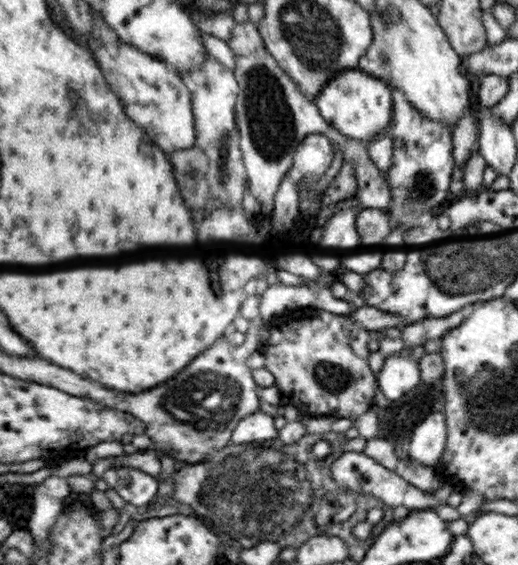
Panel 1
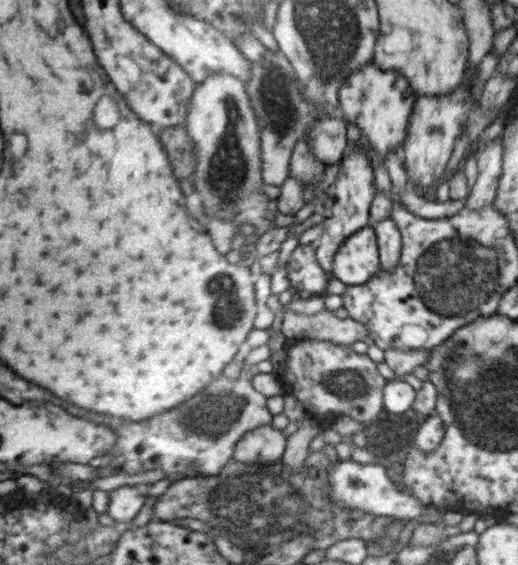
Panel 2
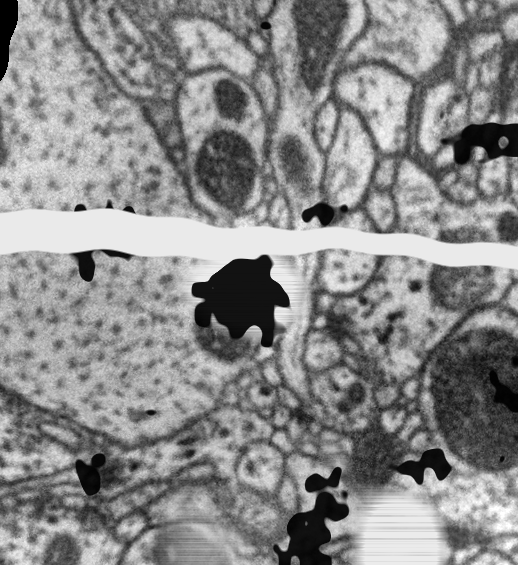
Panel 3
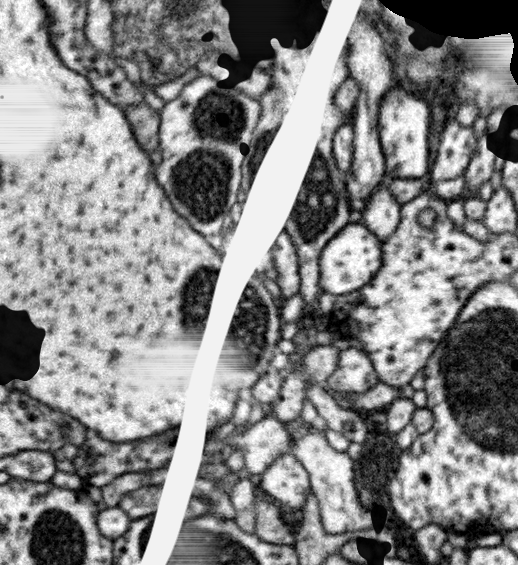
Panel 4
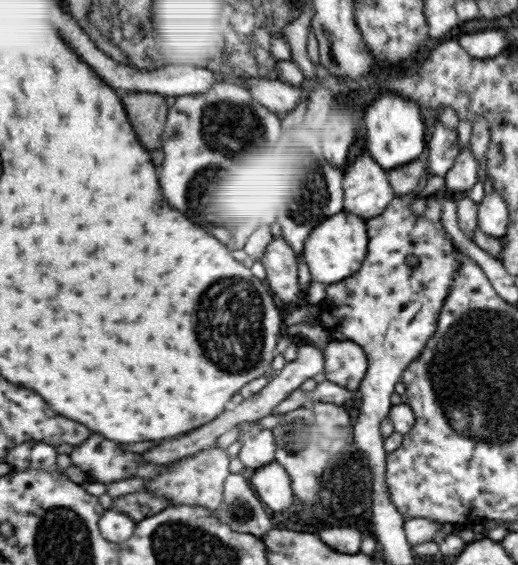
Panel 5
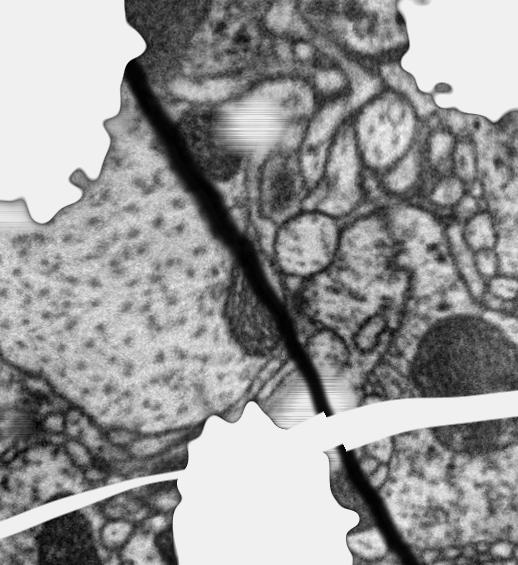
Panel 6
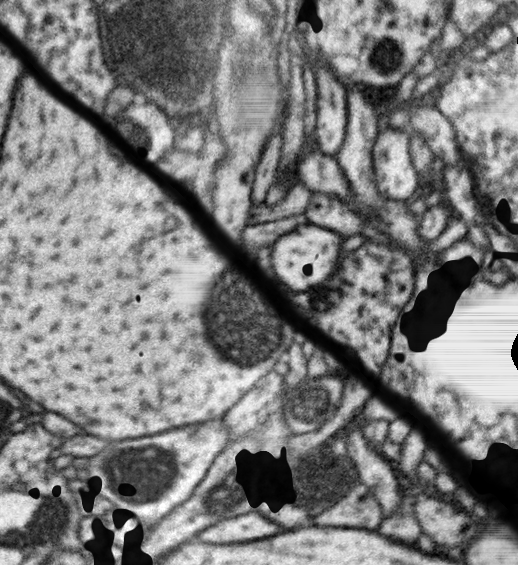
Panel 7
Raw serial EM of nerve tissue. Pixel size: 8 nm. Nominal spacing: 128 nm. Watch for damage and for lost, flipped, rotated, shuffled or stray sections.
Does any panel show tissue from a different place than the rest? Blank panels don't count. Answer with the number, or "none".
none

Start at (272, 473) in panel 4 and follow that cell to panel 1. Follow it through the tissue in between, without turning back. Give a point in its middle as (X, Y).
(258, 427)

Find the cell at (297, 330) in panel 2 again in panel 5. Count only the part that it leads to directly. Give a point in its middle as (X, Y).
(310, 358)

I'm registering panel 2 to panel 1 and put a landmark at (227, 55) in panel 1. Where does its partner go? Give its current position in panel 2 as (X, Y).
(236, 44)

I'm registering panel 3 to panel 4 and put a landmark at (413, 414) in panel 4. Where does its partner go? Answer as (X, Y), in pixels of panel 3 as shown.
(400, 428)

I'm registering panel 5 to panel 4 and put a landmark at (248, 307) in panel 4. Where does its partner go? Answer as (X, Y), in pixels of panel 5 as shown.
(243, 302)

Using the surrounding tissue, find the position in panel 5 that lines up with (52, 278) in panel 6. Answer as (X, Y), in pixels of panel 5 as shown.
(41, 291)

